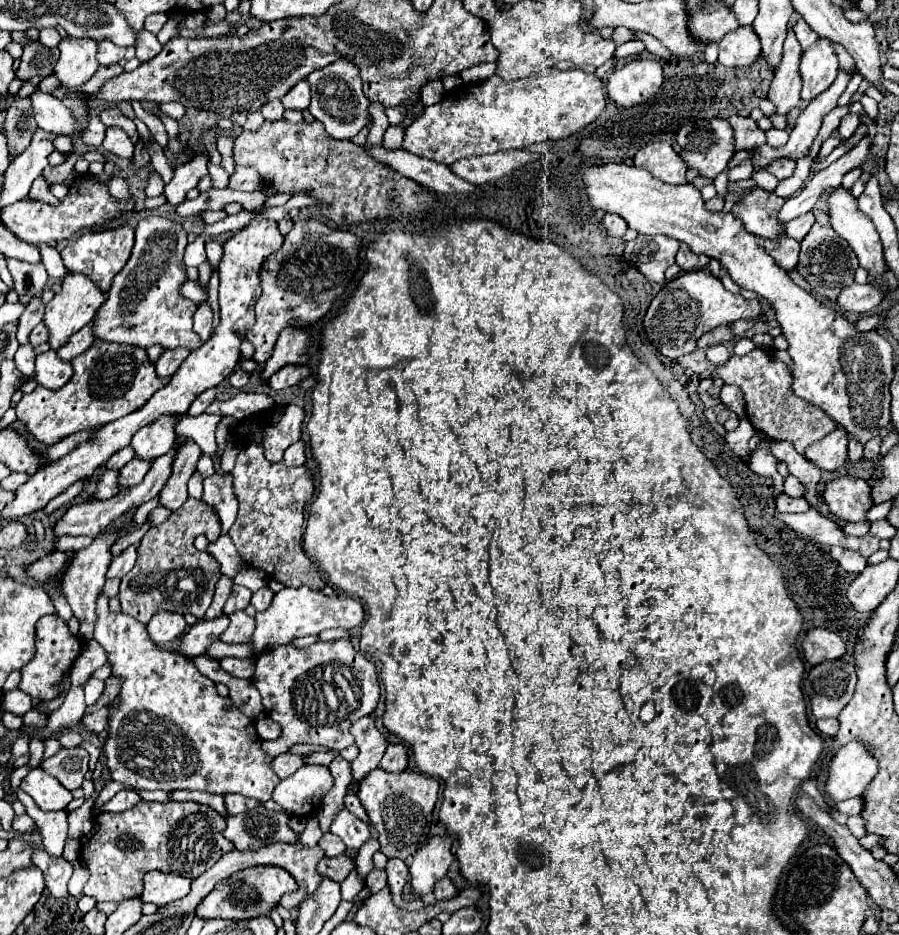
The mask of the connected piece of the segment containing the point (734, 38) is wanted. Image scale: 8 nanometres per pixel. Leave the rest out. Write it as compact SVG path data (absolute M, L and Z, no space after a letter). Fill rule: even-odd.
M738 27L736 31L730 31L718 45L718 63L724 67L744 69L756 63L760 55L760 41L756 39L752 27Z

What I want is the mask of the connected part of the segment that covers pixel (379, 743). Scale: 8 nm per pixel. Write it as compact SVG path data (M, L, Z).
M370 715L358 719L352 727L350 733L356 739L356 745L360 749L358 757L352 761L352 783L348 785L348 789L356 787L360 783L360 779L364 779L364 775L372 769L376 769L380 765L380 759L386 751L386 739L384 735L376 729L374 719Z

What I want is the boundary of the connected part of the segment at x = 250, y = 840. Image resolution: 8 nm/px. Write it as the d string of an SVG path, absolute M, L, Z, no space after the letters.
M256 805L250 811L226 817L226 823L228 823L228 827L224 831L224 837L228 841L232 841L232 845L238 851L256 851L256 849L266 847L270 843L282 843L282 841L294 843L298 839L298 835L288 827L288 815L276 813L276 811L268 811L264 805Z

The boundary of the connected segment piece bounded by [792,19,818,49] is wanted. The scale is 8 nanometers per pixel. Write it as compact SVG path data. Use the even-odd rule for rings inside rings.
M798 19L792 29L794 29L794 33L796 33L796 37L800 39L800 45L802 45L804 49L808 49L808 47L818 39L816 33L808 27L808 23L804 23L804 19Z

